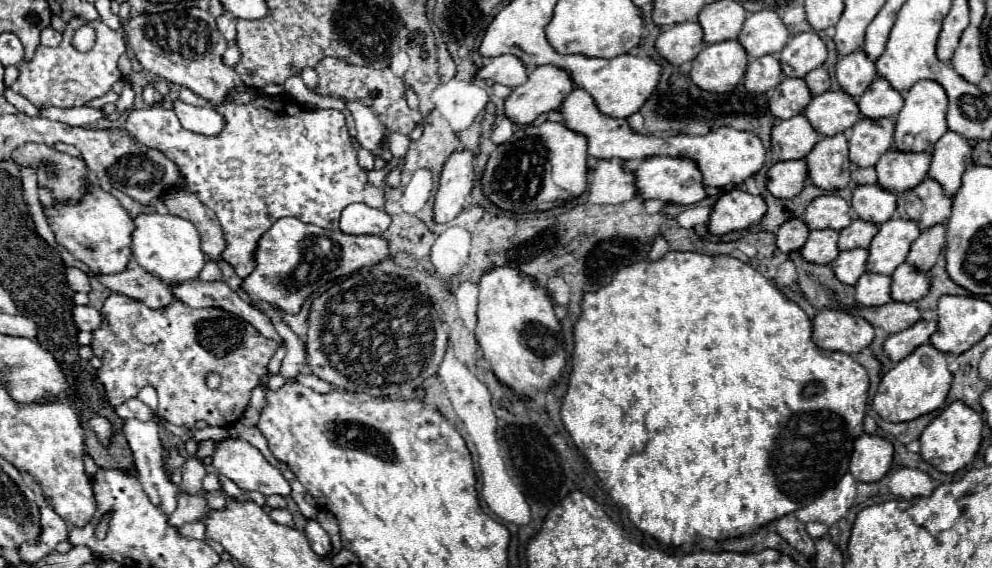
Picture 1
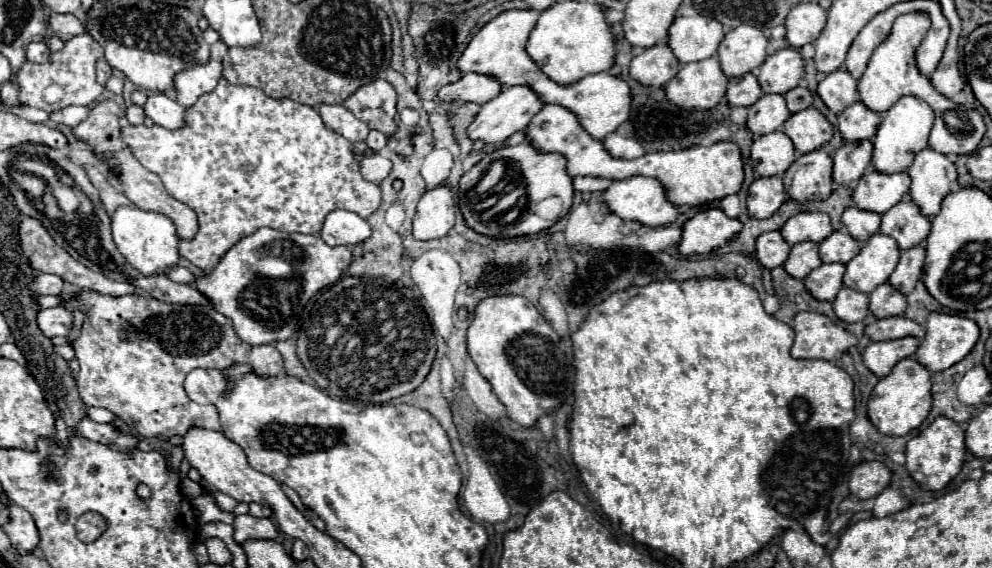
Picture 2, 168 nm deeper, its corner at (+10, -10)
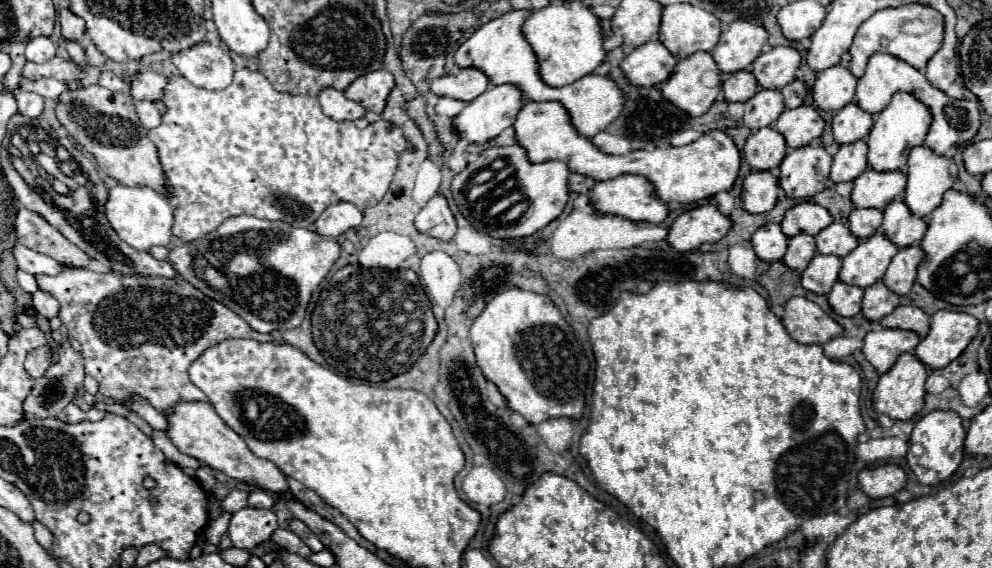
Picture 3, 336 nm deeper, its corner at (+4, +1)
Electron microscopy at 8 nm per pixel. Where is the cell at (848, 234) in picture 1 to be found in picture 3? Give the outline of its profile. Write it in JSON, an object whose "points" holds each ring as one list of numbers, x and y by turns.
{"points":[[832,222,830,226,826,226,824,230,816,234,816,252,818,254,834,254,834,256,844,258,858,244,860,240,852,236,846,224,840,224,840,222]]}

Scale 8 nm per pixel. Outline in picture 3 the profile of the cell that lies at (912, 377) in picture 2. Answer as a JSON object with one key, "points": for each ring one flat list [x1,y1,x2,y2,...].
{"points":[[902,354,896,364,880,376,878,384,876,384,876,390,872,394,872,400,874,400,874,408,876,412,880,414,888,414,890,418,894,420,910,420,912,416,916,416,922,406,924,406,924,382,928,378,928,368,914,356,914,354]]}

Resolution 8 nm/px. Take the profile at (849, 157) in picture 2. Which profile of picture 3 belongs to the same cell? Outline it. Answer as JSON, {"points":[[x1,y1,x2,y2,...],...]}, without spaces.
{"points":[[864,140,840,146,838,154,832,160,830,180,836,182,836,184,856,180,868,168,866,154,868,154,868,146,866,146]]}

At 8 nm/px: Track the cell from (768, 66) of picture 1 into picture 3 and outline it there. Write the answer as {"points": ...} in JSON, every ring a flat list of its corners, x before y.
{"points":[[740,70,736,74,724,76,722,90,724,90,726,102,746,102,756,94,758,86,756,86,756,78,752,78,750,72]]}

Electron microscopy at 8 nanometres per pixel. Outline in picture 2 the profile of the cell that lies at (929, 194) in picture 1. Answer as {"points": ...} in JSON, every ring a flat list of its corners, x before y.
{"points":[[904,199,882,215,880,231,894,237,900,249,910,249,930,235,930,217,912,199]]}

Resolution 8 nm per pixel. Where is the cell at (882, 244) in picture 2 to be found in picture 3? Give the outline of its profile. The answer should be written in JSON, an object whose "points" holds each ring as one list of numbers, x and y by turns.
{"points":[[876,232,874,236,862,240,856,250,852,250,848,256,842,258,840,268,840,280,858,288,868,288,874,282,878,282,890,260,896,256,898,248,884,238,882,232]]}

